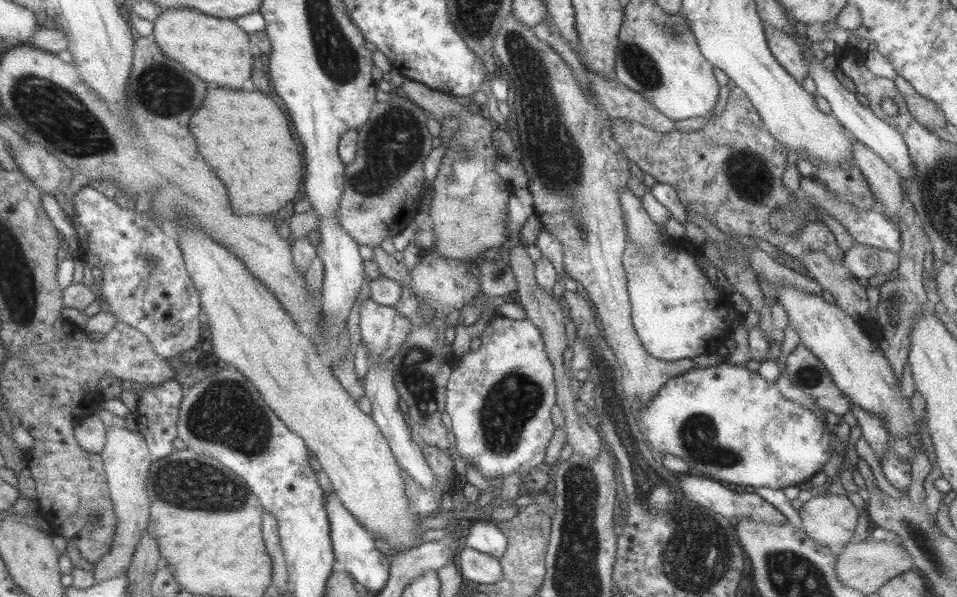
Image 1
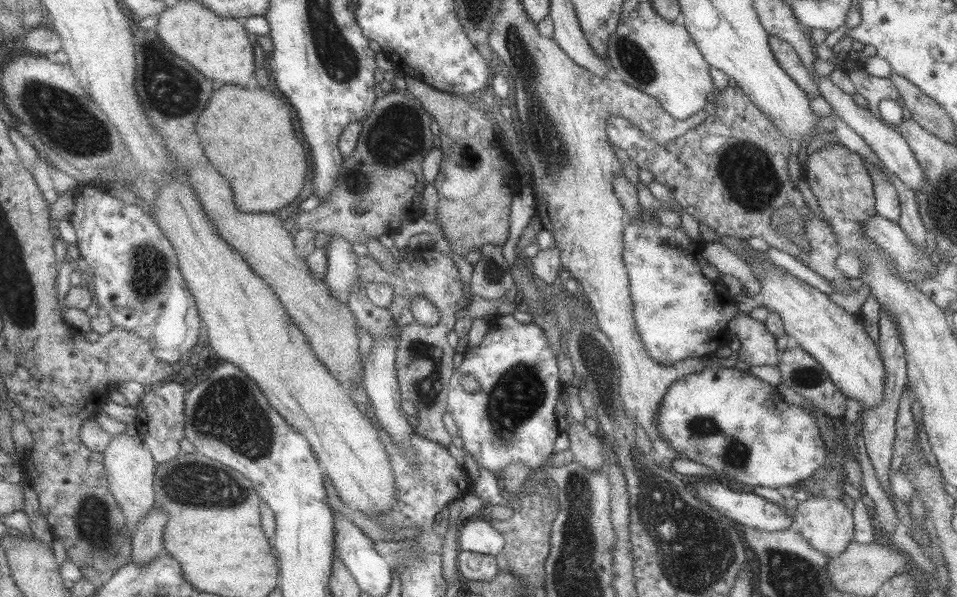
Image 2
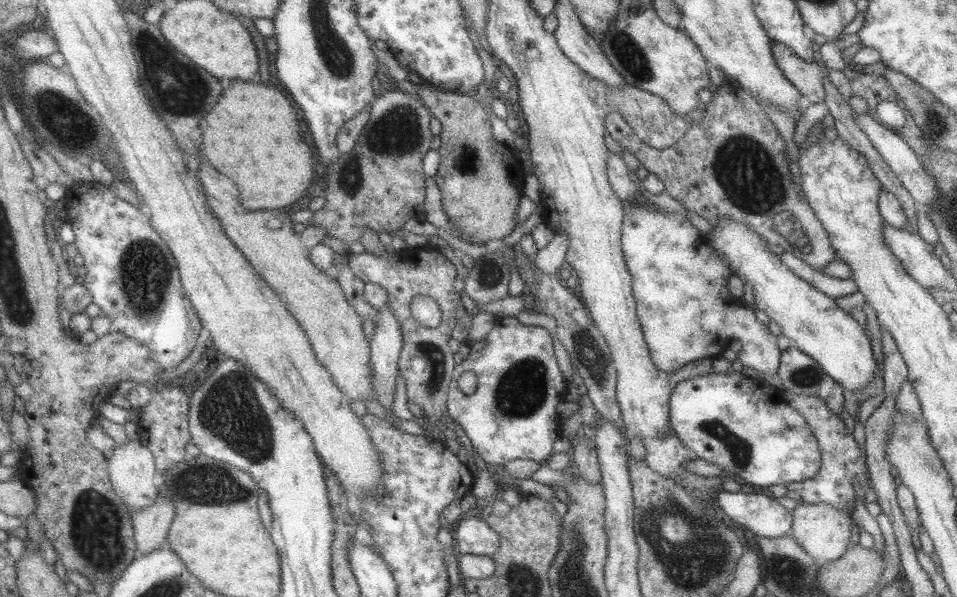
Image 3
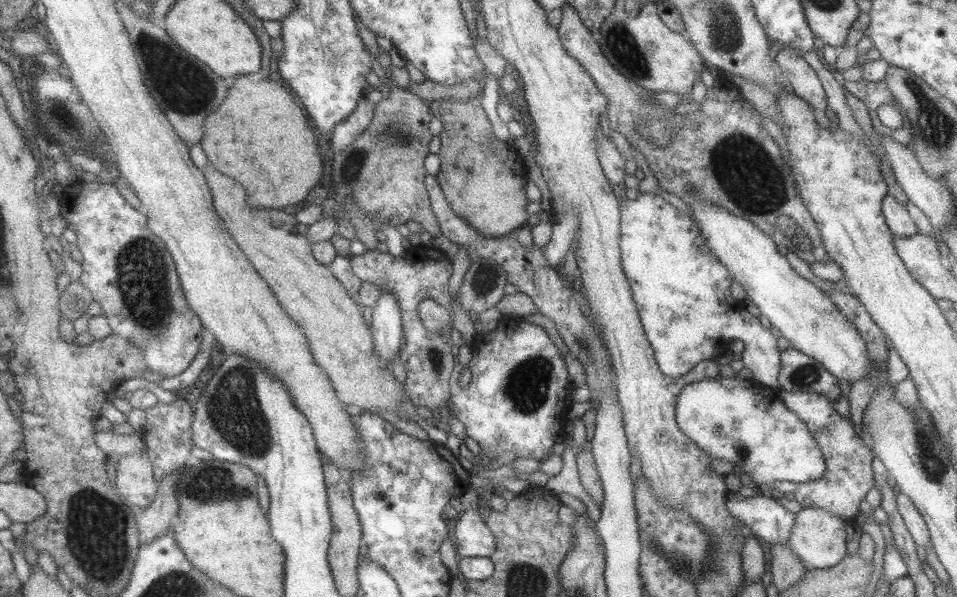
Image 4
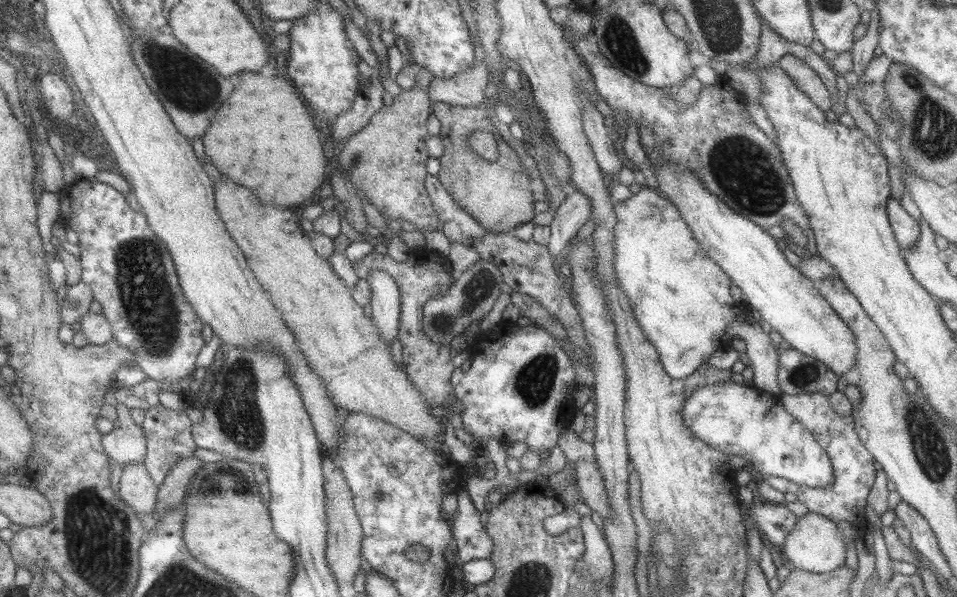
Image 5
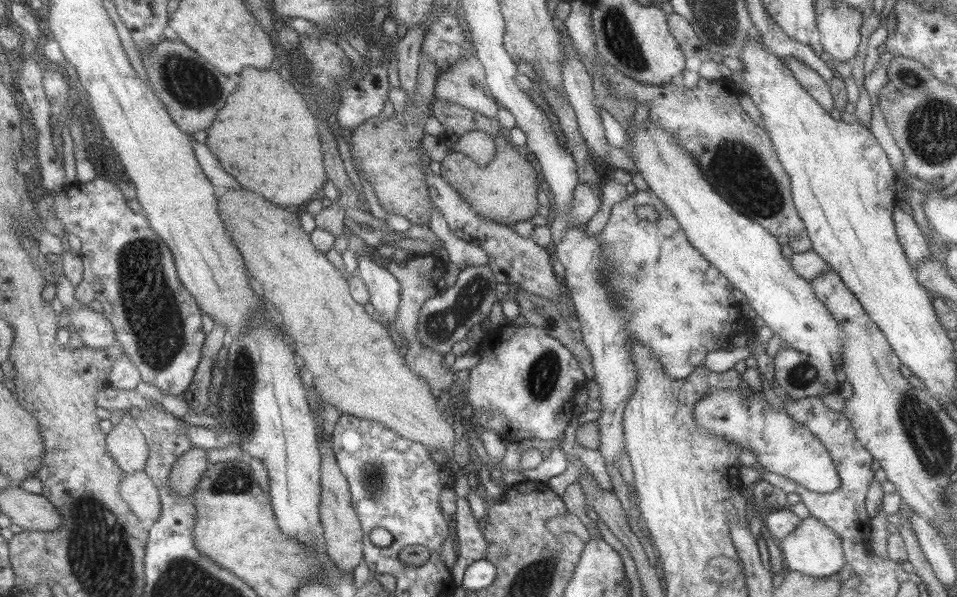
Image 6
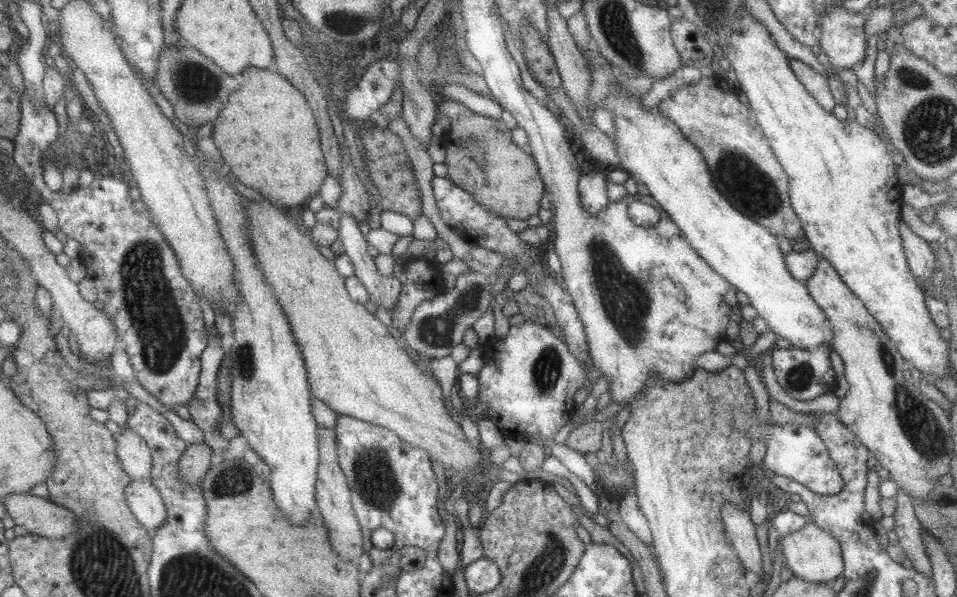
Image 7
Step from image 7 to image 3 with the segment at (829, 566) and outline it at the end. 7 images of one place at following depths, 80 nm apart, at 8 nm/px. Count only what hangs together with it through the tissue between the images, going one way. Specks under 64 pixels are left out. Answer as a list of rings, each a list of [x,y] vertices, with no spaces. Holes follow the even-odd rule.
[[[818,502],[815,504],[801,503],[792,510],[792,527],[790,535],[807,556],[813,557],[821,566],[824,562],[841,557],[850,545],[852,516],[835,508],[833,505]]]

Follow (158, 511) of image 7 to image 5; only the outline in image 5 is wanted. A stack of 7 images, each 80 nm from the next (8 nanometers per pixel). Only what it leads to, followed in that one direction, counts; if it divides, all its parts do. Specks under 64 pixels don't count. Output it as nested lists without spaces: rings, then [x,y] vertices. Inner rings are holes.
[[[144,462],[127,464],[122,468],[118,496],[139,516],[152,514],[158,488],[145,470]]]

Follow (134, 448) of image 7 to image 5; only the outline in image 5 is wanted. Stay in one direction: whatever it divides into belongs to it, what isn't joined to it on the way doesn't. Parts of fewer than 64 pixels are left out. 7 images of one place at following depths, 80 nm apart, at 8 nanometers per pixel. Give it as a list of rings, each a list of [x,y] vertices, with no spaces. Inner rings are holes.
[[[116,404],[115,410],[119,428],[101,436],[101,445],[109,460],[123,468],[127,464],[144,462],[146,439],[140,426],[130,416],[130,409],[123,404]]]

